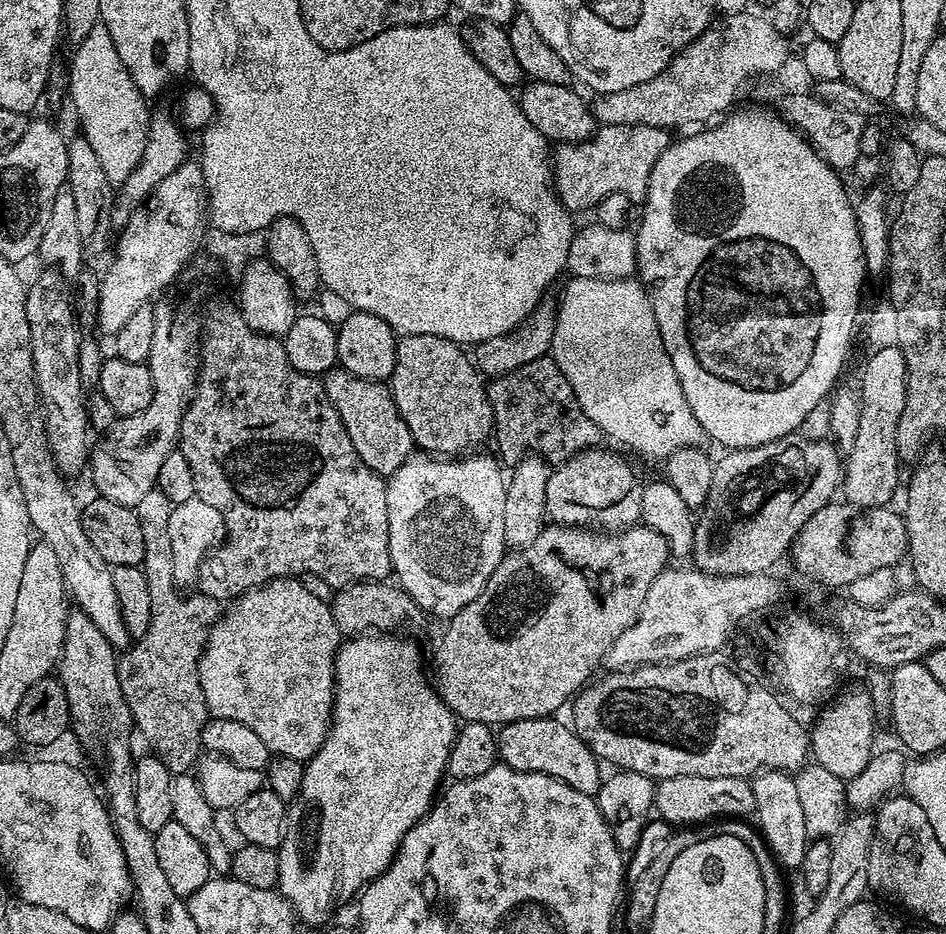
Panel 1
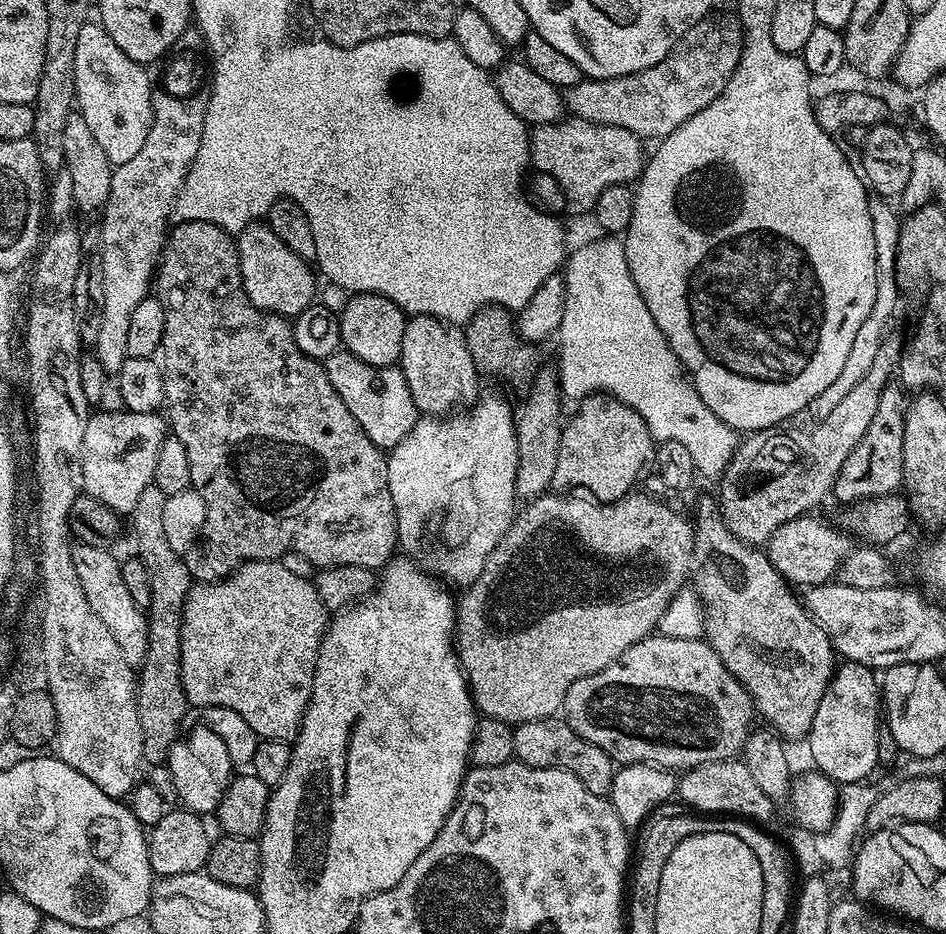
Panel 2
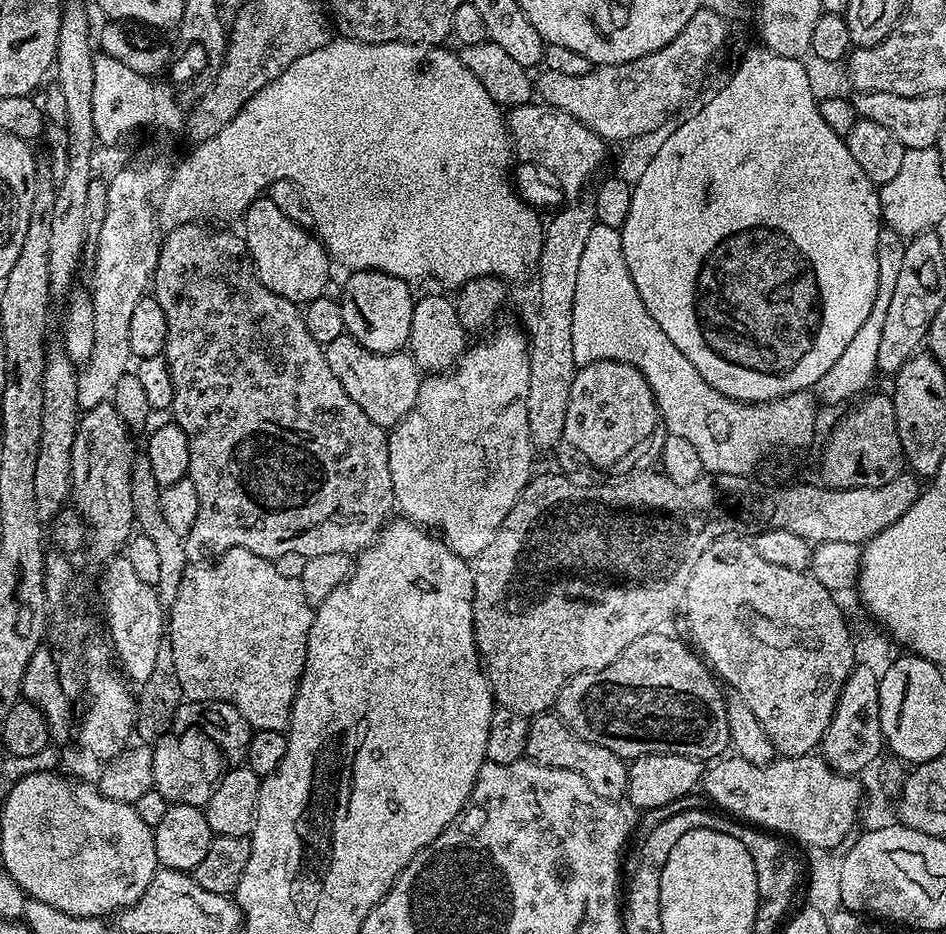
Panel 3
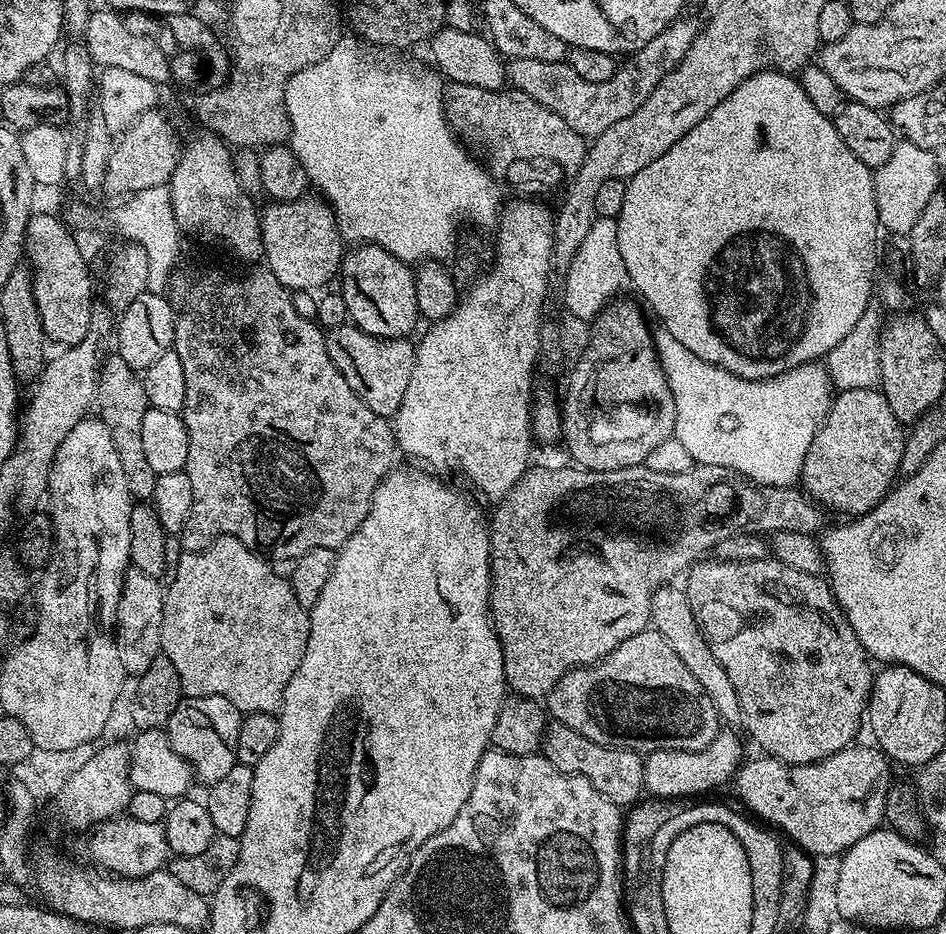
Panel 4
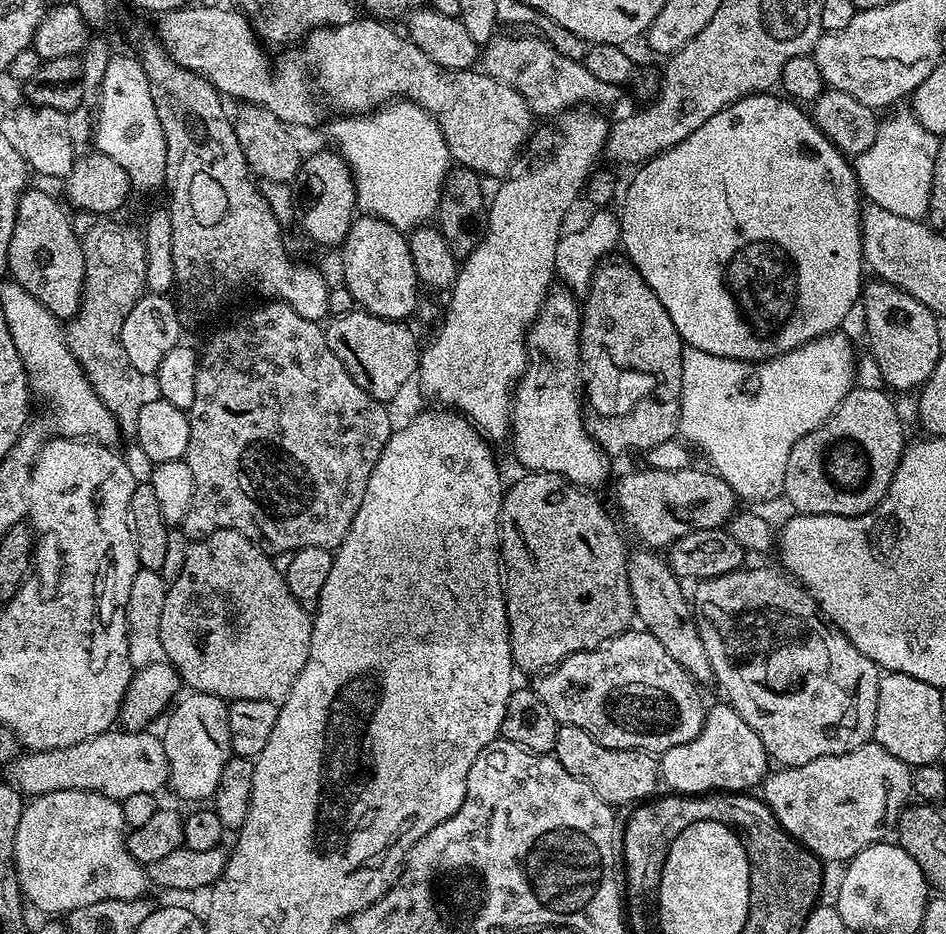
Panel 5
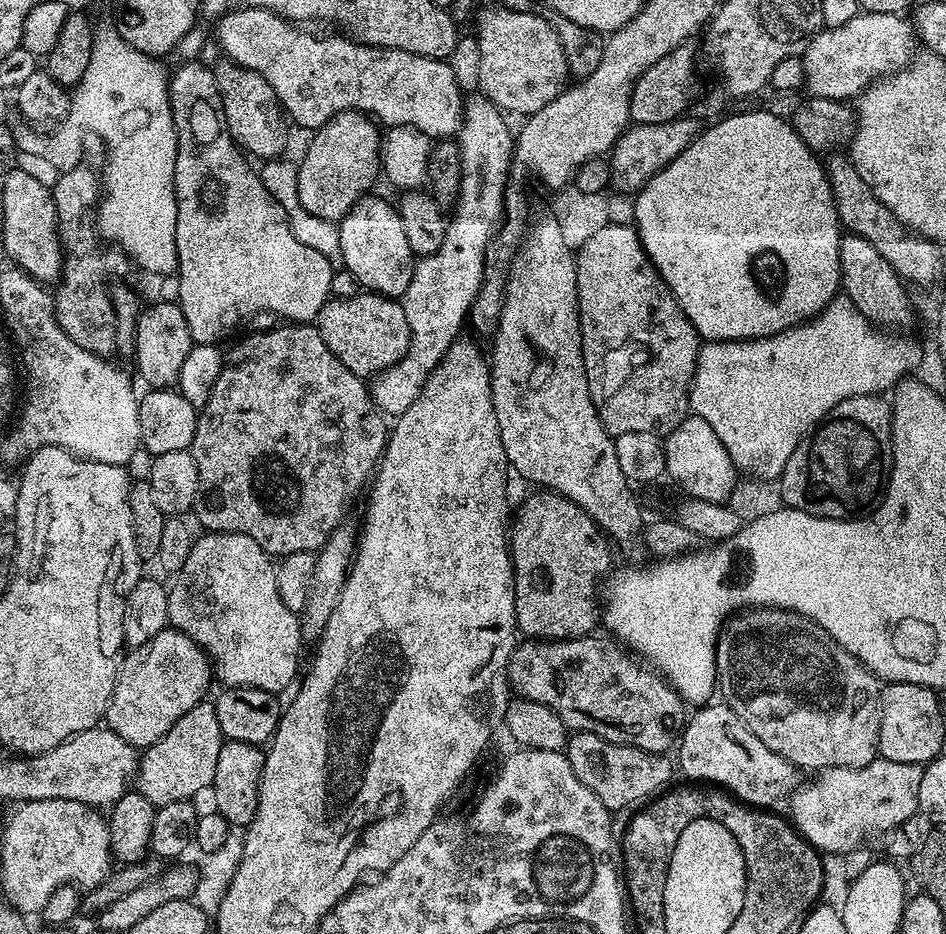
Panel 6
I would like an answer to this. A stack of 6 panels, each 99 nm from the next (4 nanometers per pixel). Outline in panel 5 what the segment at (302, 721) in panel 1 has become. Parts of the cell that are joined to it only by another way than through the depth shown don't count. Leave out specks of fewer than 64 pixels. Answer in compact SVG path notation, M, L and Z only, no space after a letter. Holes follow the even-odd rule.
M223 528L189 544L184 565L176 581L168 584L166 603L162 605L161 653L192 692L214 694L225 702L253 700L278 706L290 694L302 666L306 666L312 616L290 594L284 572L276 569L273 557L242 533Z

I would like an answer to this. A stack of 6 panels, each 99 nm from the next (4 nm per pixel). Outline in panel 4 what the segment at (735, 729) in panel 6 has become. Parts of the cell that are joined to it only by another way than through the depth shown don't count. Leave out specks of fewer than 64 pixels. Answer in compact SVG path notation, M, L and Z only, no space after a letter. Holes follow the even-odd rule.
M722 730L714 738L714 742L710 742L710 746L706 746L706 750L701 752L683 752L682 750L672 750L671 748L663 748L657 752L649 752L644 756L644 792L652 798L673 798L672 796L692 796L688 798L696 798L699 792L708 792L711 788L716 788L719 784L724 784L733 779L736 769L742 763L740 757L740 740L735 736L735 731Z

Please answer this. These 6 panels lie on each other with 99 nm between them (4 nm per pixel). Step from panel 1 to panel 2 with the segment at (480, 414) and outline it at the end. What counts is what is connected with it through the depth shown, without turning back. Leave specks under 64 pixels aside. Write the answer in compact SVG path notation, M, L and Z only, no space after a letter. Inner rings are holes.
M413 316L405 323L398 367L406 378L406 386L410 386L410 398L414 398L417 413L425 417L447 416L477 399L478 373L464 341L464 333L444 320Z

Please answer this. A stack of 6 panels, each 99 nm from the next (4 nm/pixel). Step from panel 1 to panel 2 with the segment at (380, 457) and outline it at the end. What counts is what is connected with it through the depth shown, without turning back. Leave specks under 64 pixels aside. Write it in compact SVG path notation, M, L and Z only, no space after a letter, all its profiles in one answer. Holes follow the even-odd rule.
M341 350L330 354L330 358L323 360L326 378L330 378L330 386L338 390L338 398L346 402L346 410L354 414L358 426L374 442L374 446L381 450L391 450L414 430L418 413L414 406L414 398L410 398L410 386L406 386L406 378L398 366L370 366L362 362L354 354Z

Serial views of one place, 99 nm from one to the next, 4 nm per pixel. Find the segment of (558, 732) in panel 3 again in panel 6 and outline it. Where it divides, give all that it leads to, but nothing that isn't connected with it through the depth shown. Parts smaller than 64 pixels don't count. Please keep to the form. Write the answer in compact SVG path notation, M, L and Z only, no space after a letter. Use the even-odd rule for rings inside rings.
M572 732L566 745L566 755L570 762L570 770L604 803L610 810L628 808L631 804L643 805L658 797L669 787L672 780L674 764L667 755L658 752L638 750L629 744L615 744L598 734L589 732Z

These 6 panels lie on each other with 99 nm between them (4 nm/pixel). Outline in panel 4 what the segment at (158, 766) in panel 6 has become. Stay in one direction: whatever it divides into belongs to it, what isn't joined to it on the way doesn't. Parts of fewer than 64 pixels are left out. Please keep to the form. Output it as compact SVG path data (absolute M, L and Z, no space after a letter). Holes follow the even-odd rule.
M190 696L181 699L179 706L170 714L166 731L170 746L191 766L195 779L211 786L225 776L238 761L238 730L242 714L221 696Z

